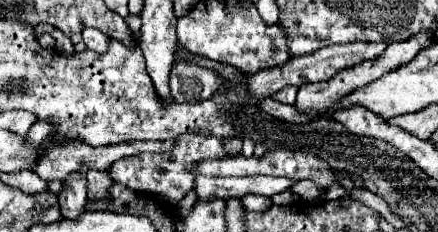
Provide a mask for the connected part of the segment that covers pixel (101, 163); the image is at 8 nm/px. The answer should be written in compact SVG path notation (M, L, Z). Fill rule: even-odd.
M165 140L165 142L123 142L123 144L111 144L111 146L101 146L101 148L93 148L85 142L65 142L65 144L57 144L57 146L47 146L47 152L43 158L37 160L37 164L33 166L33 172L39 174L43 180L65 180L71 172L75 172L81 166L87 168L95 168L95 170L109 170L113 162L121 160L121 158L129 158L135 156L139 152L169 152L173 148L175 140Z

